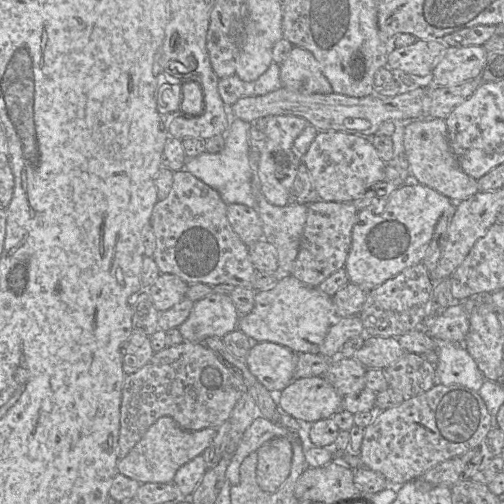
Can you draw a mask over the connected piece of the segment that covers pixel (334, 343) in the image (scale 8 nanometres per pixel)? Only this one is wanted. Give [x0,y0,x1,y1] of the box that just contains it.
[318,316,363,357]

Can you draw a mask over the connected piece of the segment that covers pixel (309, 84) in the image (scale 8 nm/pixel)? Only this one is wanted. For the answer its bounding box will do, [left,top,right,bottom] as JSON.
[280,46,332,94]

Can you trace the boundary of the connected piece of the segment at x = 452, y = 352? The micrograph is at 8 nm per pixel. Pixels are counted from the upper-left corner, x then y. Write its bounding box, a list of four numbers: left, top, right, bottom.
[435,340,486,391]

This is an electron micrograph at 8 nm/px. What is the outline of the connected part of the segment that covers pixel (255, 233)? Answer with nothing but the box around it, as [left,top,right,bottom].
[227,203,263,247]

